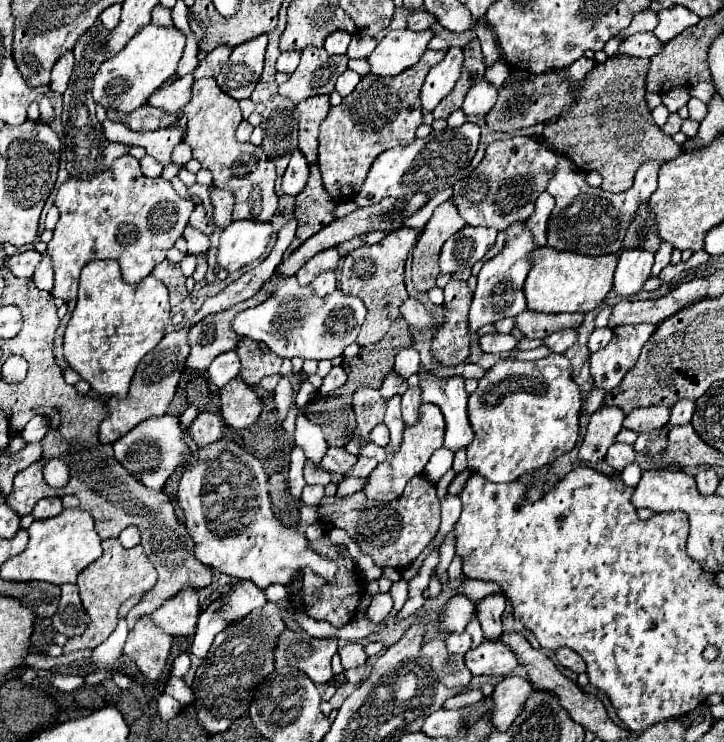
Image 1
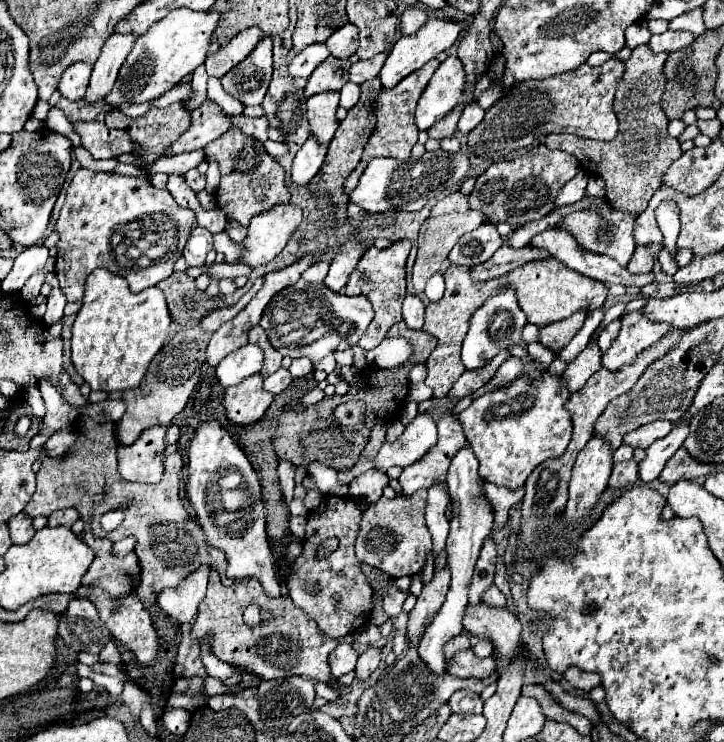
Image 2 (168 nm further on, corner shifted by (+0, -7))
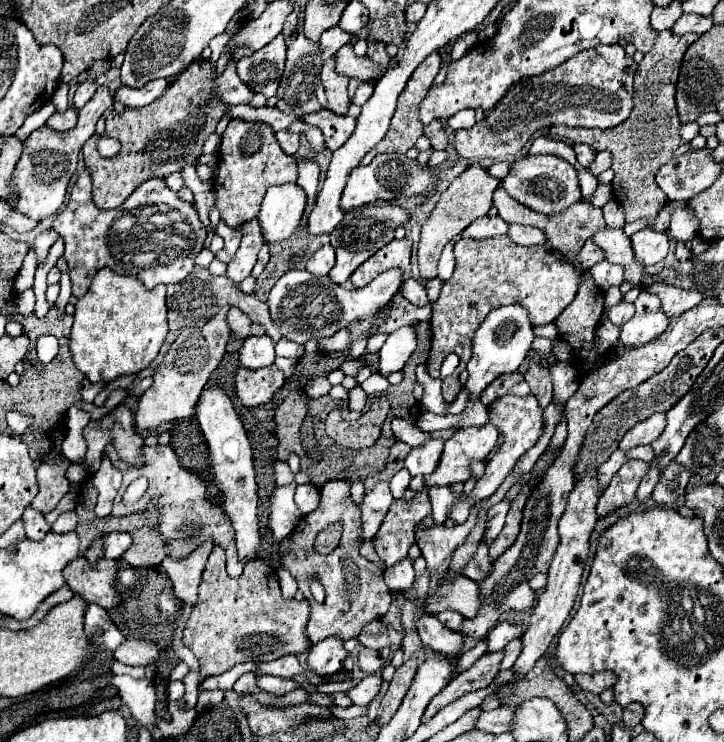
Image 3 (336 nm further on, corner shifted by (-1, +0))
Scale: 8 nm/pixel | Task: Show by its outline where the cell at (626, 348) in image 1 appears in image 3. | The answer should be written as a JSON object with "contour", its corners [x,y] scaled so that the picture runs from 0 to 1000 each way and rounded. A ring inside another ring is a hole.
{"contour":[[[888,391],[877,404],[877,426],[858,439],[855,461],[863,469],[880,469],[916,450],[921,437],[924,429],[913,418],[910,402]]]}

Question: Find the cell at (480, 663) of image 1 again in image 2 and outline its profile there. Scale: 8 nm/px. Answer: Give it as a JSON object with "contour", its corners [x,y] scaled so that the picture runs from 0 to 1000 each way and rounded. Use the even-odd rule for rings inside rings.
{"contour":[[[638,875],[624,885],[624,891],[616,896],[616,902],[627,912],[671,915],[674,910],[680,910],[688,902],[688,891],[682,885],[660,888],[652,875]]]}

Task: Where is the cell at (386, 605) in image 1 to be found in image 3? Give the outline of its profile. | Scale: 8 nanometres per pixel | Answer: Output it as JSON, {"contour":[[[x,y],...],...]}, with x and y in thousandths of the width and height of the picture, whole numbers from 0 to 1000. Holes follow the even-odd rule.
{"contour":[[[565,752],[554,755],[548,763],[535,765],[532,771],[532,787],[546,801],[559,801],[570,792],[570,757]]]}

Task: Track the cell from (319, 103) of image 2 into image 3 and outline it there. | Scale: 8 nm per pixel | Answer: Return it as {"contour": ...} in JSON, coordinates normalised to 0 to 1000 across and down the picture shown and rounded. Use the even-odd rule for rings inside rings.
{"contour":[[[454,78],[443,94],[443,113],[452,127],[452,148],[457,148],[460,154],[479,154],[482,146],[479,111],[482,105],[465,100],[460,89],[460,78]]]}

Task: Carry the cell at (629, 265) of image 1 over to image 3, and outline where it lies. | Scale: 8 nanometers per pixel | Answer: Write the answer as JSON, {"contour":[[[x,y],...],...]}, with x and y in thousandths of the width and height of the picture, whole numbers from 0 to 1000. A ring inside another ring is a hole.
{"contour":[[[899,307],[883,310],[872,318],[877,348],[885,358],[899,358],[913,353],[924,340],[924,321],[919,313],[907,313]]]}

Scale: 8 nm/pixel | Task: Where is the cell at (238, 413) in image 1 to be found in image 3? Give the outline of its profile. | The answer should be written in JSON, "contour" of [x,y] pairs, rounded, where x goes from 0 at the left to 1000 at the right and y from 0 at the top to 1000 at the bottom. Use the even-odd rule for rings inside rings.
{"contour":[[[380,491],[360,499],[330,496],[325,504],[327,536],[336,547],[360,547],[374,539],[374,534],[391,520],[391,515],[394,507]]]}

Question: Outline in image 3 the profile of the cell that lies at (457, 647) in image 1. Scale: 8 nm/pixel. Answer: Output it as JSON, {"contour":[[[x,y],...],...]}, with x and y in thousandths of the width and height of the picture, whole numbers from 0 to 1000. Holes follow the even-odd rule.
{"contour":[[[692,838],[689,844],[684,844],[675,857],[673,857],[673,879],[689,879],[698,873],[700,865],[706,865],[709,860],[717,860],[722,854],[720,844],[711,844],[706,838]]]}

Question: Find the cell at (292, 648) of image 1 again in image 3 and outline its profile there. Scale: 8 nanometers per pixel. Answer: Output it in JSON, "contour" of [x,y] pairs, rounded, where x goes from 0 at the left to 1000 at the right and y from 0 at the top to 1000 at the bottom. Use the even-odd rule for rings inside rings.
{"contour":[[[297,736],[275,790],[275,809],[267,819],[264,833],[253,849],[253,868],[269,879],[278,889],[278,906],[258,908],[256,922],[256,954],[264,957],[272,949],[272,919],[294,908],[308,908],[330,892],[344,889],[383,889],[388,884],[405,881],[413,884],[427,876],[430,865],[421,854],[427,838],[427,811],[424,809],[391,809],[380,768],[363,755],[349,752],[341,757],[336,774],[325,782],[311,771],[311,744],[305,736]]]}

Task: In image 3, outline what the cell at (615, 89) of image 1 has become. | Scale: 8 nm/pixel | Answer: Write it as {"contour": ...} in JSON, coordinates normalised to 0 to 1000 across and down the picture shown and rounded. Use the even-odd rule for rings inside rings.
{"contour":[[[924,40],[907,46],[907,57],[891,73],[891,78],[880,89],[877,100],[877,124],[874,124],[874,148],[872,156],[841,175],[811,175],[811,173],[780,173],[764,170],[758,173],[758,183],[789,191],[789,194],[811,194],[819,202],[838,202],[847,210],[844,229],[849,232],[844,253],[849,270],[863,283],[863,296],[877,299],[883,294],[902,296],[902,288],[919,272],[916,256],[905,248],[907,229],[932,210],[946,208],[954,197],[938,183],[938,159],[932,146],[932,113],[943,81],[946,65],[960,57],[965,46],[932,49]]]}

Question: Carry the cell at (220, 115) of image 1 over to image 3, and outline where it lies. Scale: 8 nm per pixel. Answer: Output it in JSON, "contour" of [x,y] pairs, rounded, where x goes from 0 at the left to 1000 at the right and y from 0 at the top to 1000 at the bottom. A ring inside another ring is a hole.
{"contour":[[[319,162],[314,175],[305,183],[305,199],[302,199],[302,226],[300,226],[300,240],[294,245],[294,256],[300,264],[300,283],[305,286],[305,296],[316,307],[327,307],[336,299],[355,294],[358,288],[358,275],[360,267],[366,264],[366,256],[377,248],[407,248],[410,245],[410,218],[405,210],[394,208],[388,197],[380,189],[377,175],[363,167],[363,164],[333,164],[333,162]]]}

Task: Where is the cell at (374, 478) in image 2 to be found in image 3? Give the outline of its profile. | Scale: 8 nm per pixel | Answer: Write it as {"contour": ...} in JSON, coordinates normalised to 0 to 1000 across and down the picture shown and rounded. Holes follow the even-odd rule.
{"contour":[[[521,650],[512,660],[504,660],[501,674],[496,679],[496,685],[499,685],[499,730],[515,728],[540,677],[543,677],[543,668],[537,660],[537,650]]]}

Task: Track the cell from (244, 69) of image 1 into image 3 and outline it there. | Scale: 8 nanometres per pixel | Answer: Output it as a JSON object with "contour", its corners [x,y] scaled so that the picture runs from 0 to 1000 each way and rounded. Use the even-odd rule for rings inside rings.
{"contour":[[[385,46],[383,51],[377,51],[377,57],[372,57],[360,67],[327,81],[325,94],[349,124],[360,124],[363,129],[374,132],[380,129],[380,121],[385,116],[391,86],[394,86],[394,57],[391,49]]]}

